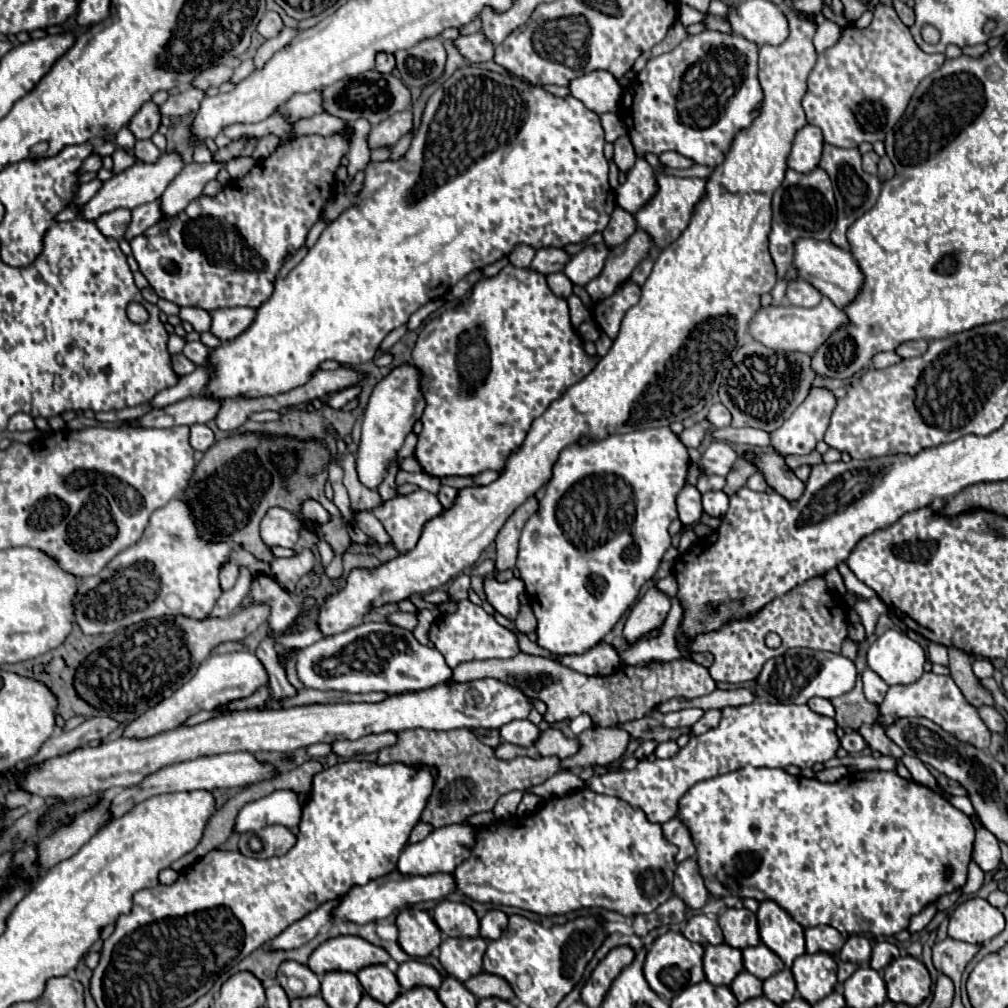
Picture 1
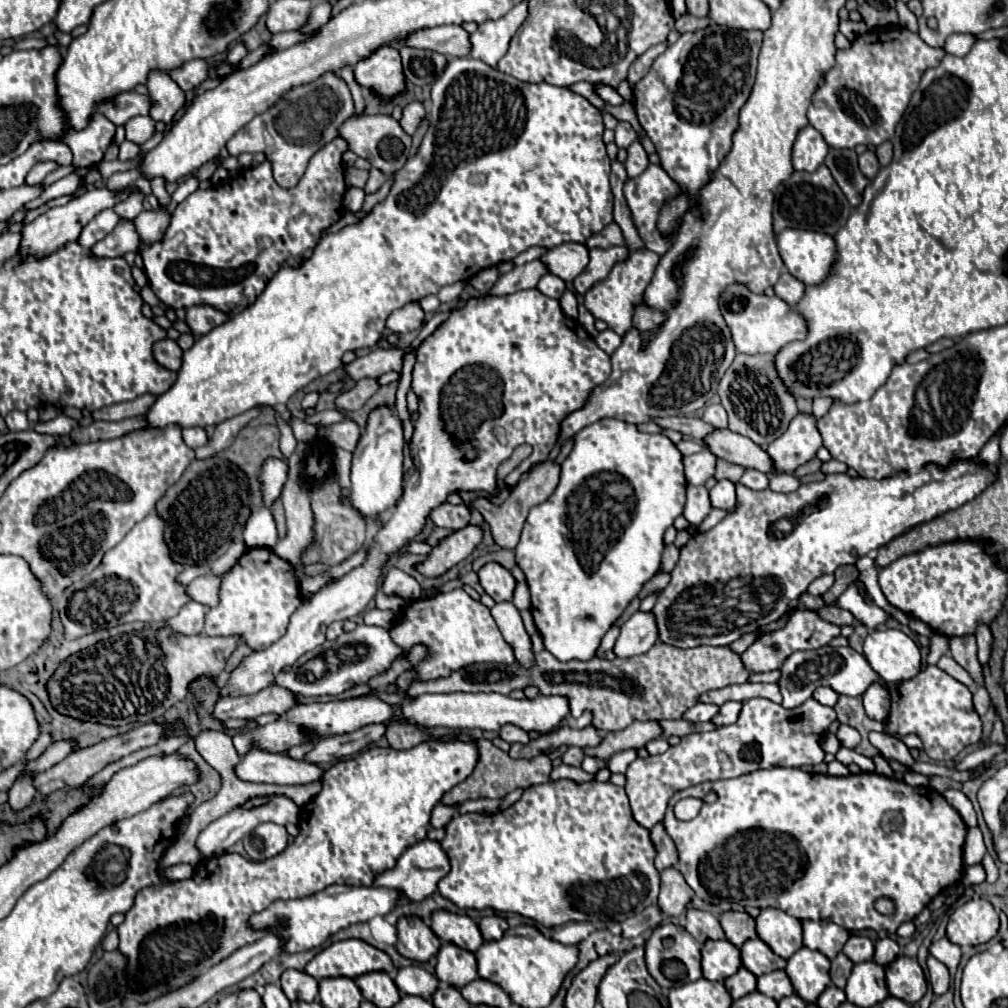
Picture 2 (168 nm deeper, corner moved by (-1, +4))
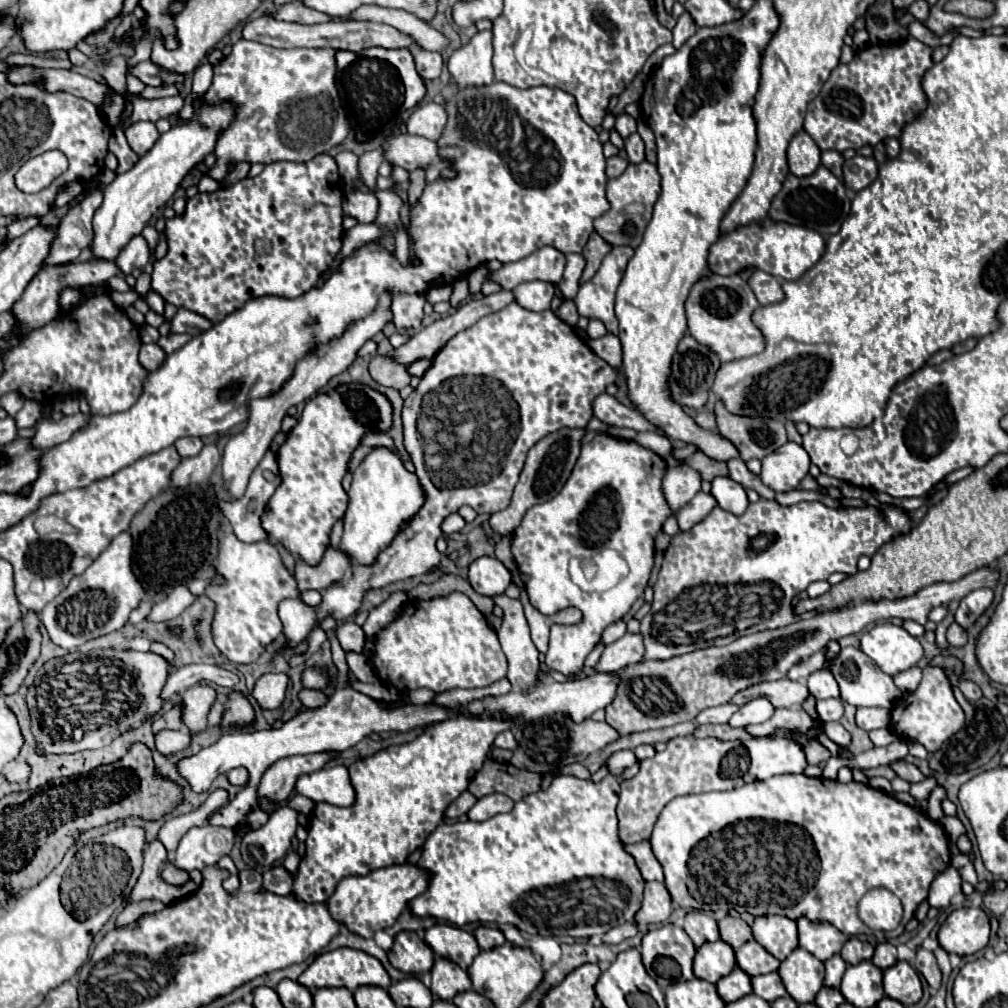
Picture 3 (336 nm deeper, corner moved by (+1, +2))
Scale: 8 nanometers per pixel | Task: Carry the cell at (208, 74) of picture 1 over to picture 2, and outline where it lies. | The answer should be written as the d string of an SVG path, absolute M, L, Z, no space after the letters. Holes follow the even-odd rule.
M190 60L182 68L170 72L172 80L176 80L176 84L184 92L196 90L204 80L208 80L208 74L210 74L210 70L208 70L208 62L206 60Z

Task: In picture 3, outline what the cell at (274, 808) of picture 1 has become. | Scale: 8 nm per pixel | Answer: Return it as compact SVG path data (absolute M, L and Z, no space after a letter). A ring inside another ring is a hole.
M202 826L192 828L184 834L178 848L170 856L170 862L186 872L204 870L206 866L216 866L222 856L228 856L236 842L236 834L222 826Z

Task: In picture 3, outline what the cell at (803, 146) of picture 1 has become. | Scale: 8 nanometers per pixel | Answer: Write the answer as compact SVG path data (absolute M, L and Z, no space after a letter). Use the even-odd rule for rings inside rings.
M804 130L790 140L786 156L790 172L798 178L812 174L820 166L820 148Z

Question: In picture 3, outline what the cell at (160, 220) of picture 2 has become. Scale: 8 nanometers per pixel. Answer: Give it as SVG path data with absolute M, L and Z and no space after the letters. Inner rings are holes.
M136 236L128 242L128 246L120 252L118 260L116 260L116 266L118 266L118 272L122 276L128 276L134 268L144 268L150 260L150 252L148 252L148 244L142 236Z

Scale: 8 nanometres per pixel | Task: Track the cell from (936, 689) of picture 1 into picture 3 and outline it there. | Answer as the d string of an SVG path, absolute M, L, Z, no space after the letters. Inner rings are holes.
M926 666L922 670L920 686L914 692L906 694L900 702L902 702L900 706L892 708L890 726L892 726L894 734L900 738L910 738L910 740L920 742L928 752L938 750L942 746L942 742L946 742L950 736L954 736L964 726L964 710L956 702L952 684L948 682L942 668Z

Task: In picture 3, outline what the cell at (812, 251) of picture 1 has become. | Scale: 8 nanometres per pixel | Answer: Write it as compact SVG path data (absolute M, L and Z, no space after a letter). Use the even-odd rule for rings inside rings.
M752 222L748 226L738 226L732 232L720 234L718 242L710 246L708 270L712 274L730 276L748 268L764 270L782 280L798 280L806 270L810 270L824 254L826 242L816 230L804 226L788 226L786 222Z

